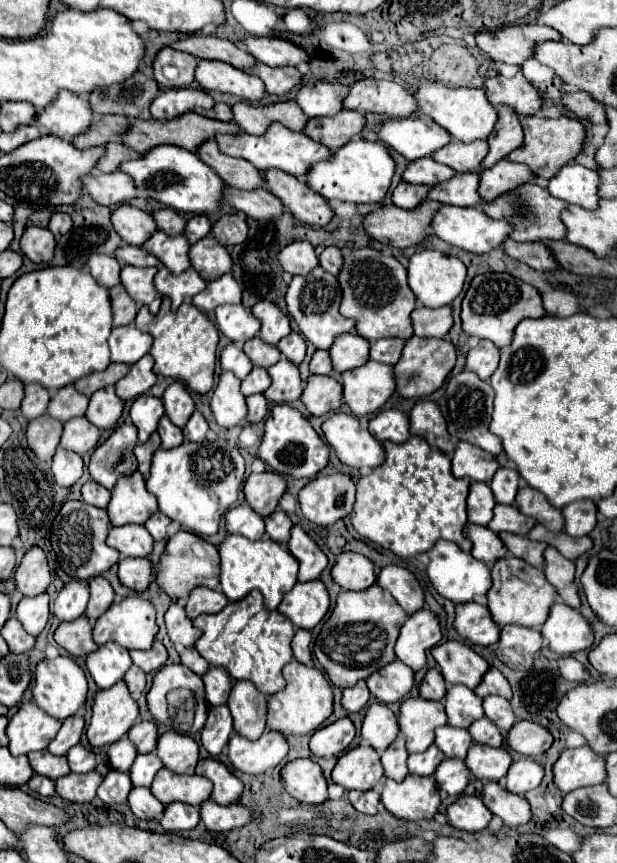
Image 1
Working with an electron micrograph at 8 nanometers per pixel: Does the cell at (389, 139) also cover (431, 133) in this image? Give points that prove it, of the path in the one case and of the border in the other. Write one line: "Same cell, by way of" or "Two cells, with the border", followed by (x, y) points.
Same cell, by way of (410, 137)

